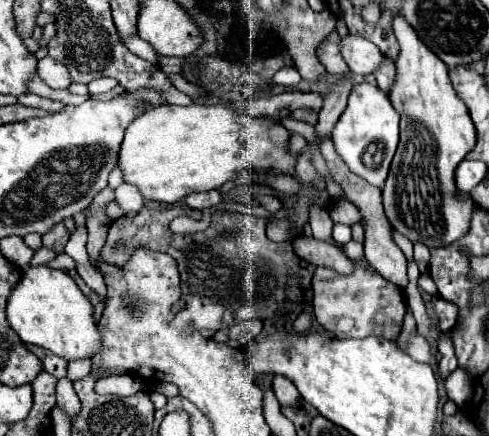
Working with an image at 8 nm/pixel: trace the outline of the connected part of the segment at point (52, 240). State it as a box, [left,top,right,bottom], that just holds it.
[42,223,68,253]

